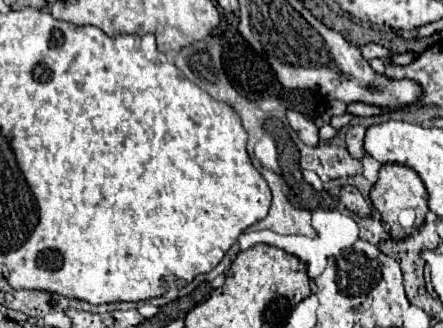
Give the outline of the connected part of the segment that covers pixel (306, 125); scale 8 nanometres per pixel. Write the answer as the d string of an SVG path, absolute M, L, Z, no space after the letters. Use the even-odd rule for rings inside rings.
M288 110L286 116L290 120L290 126L298 132L300 140L306 146L316 146L318 144L318 128L316 128L316 124L312 120L304 118L300 112L294 112L294 110Z

